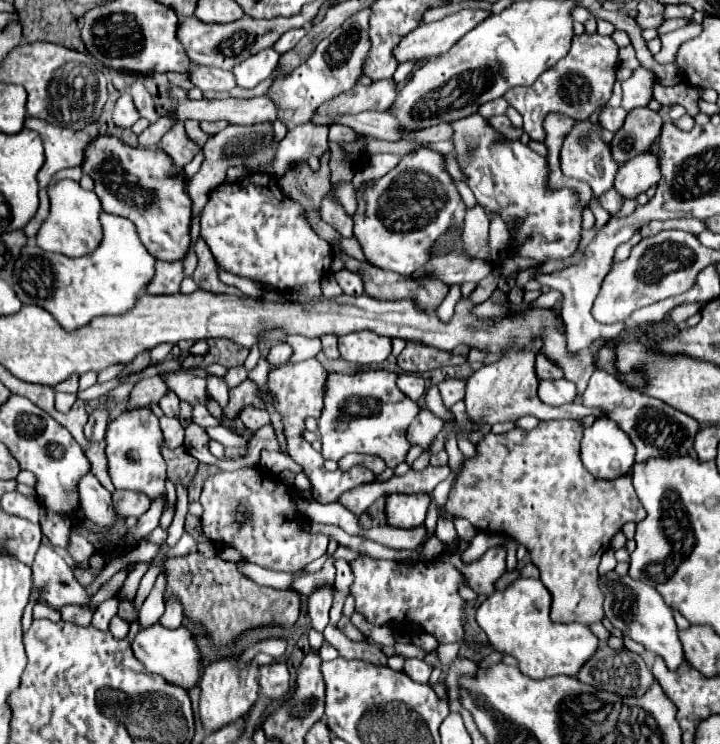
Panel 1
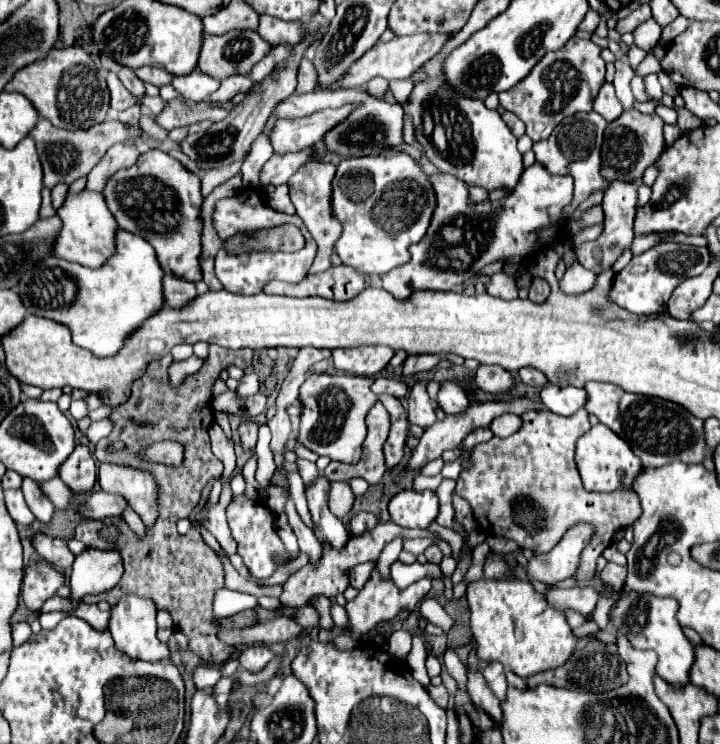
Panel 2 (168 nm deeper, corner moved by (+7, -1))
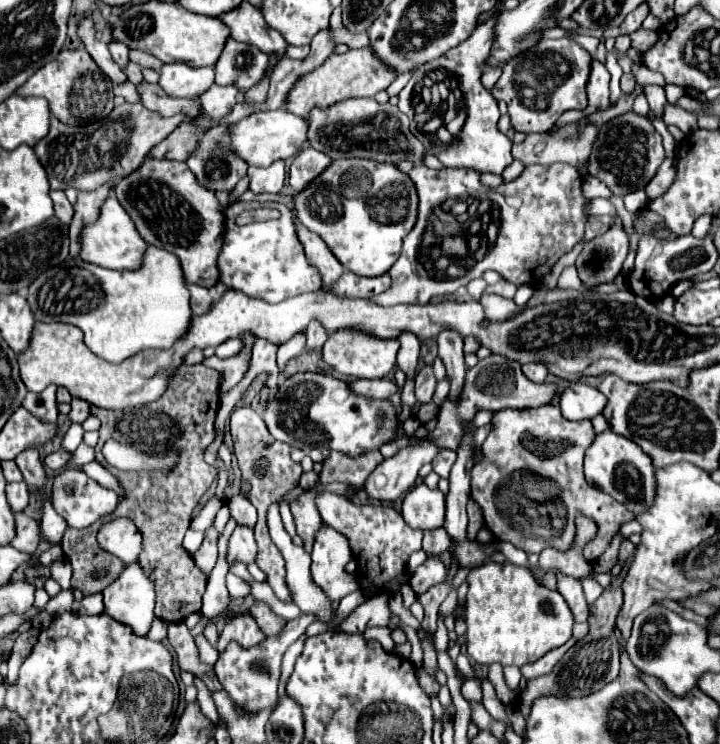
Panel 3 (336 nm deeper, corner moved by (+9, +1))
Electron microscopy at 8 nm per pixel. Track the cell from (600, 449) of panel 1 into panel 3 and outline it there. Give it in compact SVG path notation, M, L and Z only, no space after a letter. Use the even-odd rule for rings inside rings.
M606 430L596 436L592 446L586 450L584 458L584 474L586 480L596 484L600 490L610 494L616 502L624 504L634 516L642 514L642 510L648 510L654 502L654 464L648 454L644 454L642 448L638 448L628 438L614 434L612 430Z

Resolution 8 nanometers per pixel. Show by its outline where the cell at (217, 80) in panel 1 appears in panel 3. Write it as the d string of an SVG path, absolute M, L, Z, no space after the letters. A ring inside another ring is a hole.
M172 62L160 68L162 90L172 98L196 98L202 96L214 84L214 68L192 68L186 62Z

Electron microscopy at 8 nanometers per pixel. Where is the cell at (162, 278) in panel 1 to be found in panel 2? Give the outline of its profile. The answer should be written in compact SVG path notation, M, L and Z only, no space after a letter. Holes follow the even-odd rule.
M164 276L164 302L166 306L178 308L196 296L196 288L188 280L180 280L176 276Z

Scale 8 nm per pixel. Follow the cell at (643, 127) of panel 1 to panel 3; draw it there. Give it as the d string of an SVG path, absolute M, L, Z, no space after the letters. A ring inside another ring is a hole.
M626 112L600 126L598 138L588 158L588 170L590 176L602 180L612 190L612 194L626 196L630 192L642 190L654 178L664 158L666 156L662 148L662 136L654 130L650 118Z

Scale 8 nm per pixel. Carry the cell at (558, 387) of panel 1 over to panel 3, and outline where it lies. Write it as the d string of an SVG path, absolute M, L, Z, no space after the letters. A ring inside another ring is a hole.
M568 384L560 394L560 410L568 420L592 420L602 414L606 406L606 396L586 384Z

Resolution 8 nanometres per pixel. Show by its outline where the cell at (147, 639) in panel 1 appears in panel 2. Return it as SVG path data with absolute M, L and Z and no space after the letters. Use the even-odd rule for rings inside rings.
M124 596L118 606L112 608L110 614L110 634L116 642L116 646L132 656L134 660L150 660L150 662L160 662L160 660L170 660L170 648L168 644L160 642L156 636L156 608L152 600L148 598L138 598L138 596Z

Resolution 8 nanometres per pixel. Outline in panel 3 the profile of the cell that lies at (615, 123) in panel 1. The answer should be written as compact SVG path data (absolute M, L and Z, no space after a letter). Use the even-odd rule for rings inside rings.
M592 60L590 78L586 82L586 92L588 92L588 108L584 110L586 114L608 110L608 106L610 106L610 102L608 102L608 96L610 96L608 82L610 82L610 74L608 74L606 66L598 60Z

